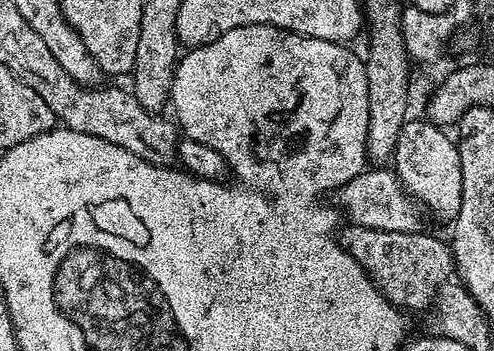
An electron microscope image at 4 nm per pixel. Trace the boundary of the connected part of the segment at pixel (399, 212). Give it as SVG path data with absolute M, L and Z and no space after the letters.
M366 168L359 175L355 175L355 179L340 185L336 190L336 197L338 201L336 204L339 206L340 212L344 216L346 213L349 216L348 220L354 225L371 227L379 231L422 232L422 210L419 208L418 202L414 201L402 187L400 179L397 178L396 172L392 168Z

